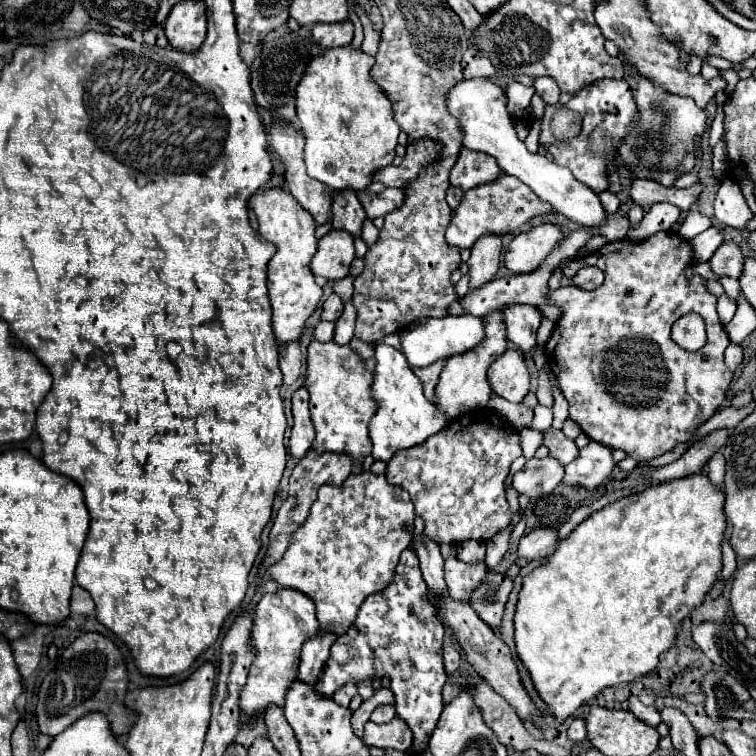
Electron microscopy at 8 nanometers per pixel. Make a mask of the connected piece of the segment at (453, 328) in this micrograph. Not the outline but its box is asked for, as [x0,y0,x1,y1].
[400,313,486,367]

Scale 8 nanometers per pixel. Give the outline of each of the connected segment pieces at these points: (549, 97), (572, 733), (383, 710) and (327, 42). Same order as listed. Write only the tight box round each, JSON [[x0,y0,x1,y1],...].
[[534,77,560,105],[568,717,586,743],[370,705,396,725],[312,21,354,49]]

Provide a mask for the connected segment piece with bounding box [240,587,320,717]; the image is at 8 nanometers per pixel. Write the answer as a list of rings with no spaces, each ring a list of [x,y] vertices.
[[[282,587],[276,593],[266,593],[260,599],[260,603],[254,609],[254,629],[252,629],[256,659],[248,671],[248,681],[242,687],[242,697],[240,697],[240,709],[248,717],[264,715],[270,703],[276,703],[278,707],[284,705],[286,689],[298,675],[300,647],[306,639],[314,637],[318,629],[320,627],[316,619],[314,601],[310,601],[304,593]]]

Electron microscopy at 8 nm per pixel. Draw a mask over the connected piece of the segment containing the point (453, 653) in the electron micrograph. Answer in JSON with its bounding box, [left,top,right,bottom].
[444,639,460,675]

